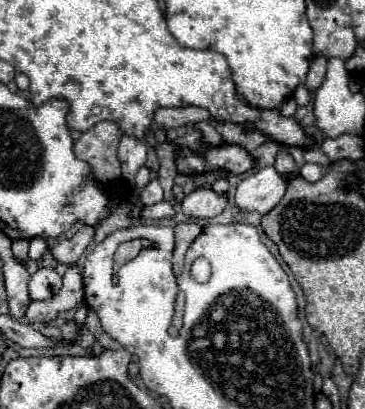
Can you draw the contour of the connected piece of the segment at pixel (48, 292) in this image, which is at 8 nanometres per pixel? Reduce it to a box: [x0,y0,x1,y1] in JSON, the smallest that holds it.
[28,269,62,301]

